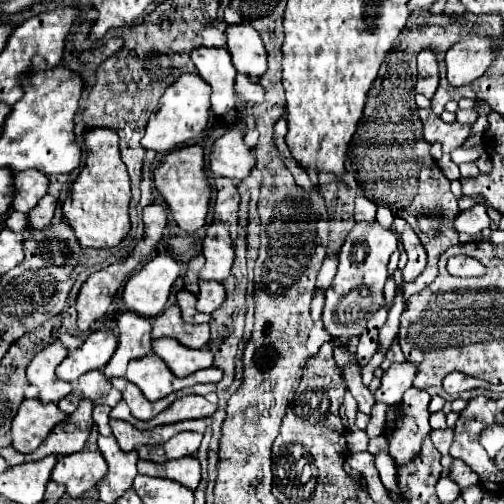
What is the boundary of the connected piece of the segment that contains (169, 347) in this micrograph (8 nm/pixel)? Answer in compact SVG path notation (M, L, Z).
M170 337L154 339L152 351L158 357L162 357L162 361L176 377L188 377L194 371L212 367L212 359L214 359L208 349L186 349L184 345L178 345L178 341Z

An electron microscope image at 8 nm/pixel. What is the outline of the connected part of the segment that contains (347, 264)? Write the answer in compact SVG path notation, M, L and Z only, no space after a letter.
M378 221L356 223L348 233L338 253L338 271L330 289L326 291L326 303L322 311L324 329L330 333L330 337L348 339L360 335L362 329L366 329L368 317L372 317L384 301L382 289L388 277L388 261L396 247L396 235L390 229L384 229Z

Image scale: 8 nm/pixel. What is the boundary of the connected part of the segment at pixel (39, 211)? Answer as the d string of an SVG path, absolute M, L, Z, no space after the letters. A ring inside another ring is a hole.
M52 195L42 197L42 201L38 201L38 205L28 213L30 227L32 227L32 229L44 229L44 227L50 223L50 219L54 217L56 203L58 203L58 199L52 197Z

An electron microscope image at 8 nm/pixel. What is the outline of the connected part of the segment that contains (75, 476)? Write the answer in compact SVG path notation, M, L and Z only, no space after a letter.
M90 437L84 451L58 457L52 469L52 481L64 485L70 497L80 497L86 489L94 487L106 471L106 461L94 443L94 437Z

